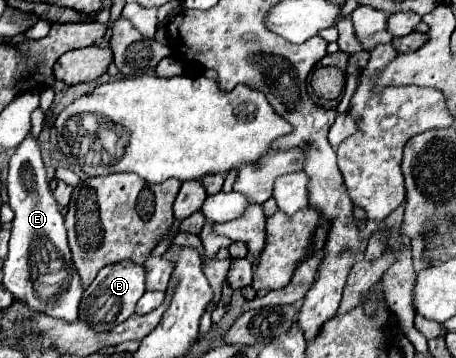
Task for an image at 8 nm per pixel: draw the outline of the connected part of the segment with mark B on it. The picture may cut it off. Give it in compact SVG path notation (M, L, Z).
M124 260L124 262L104 266L94 278L94 282L84 290L84 296L80 302L80 318L84 318L84 322L92 326L92 330L96 332L112 330L134 312L136 302L144 294L144 282L146 282L144 264L134 264L130 260Z

